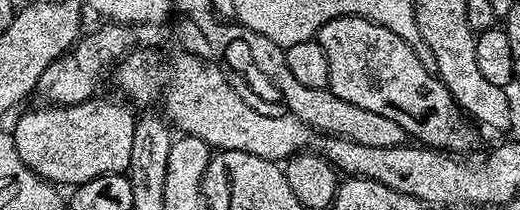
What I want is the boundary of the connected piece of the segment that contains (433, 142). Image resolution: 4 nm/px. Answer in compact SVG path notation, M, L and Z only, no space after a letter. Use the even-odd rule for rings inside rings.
M337 17L320 27L316 40L320 47L324 47L324 55L328 55L328 87L337 97L356 103L356 107L364 107L364 111L376 111L376 115L385 115L387 119L400 123L403 131L423 146L441 151L462 151L458 149L473 147L475 126L458 108L448 87L444 87L442 80L416 59L416 51L412 51L400 35L392 35L388 27L380 27L380 23L372 23L363 17Z

